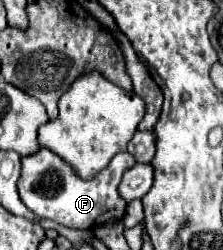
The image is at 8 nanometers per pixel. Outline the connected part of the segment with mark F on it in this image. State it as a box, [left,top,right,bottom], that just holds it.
[18,146,136,230]

